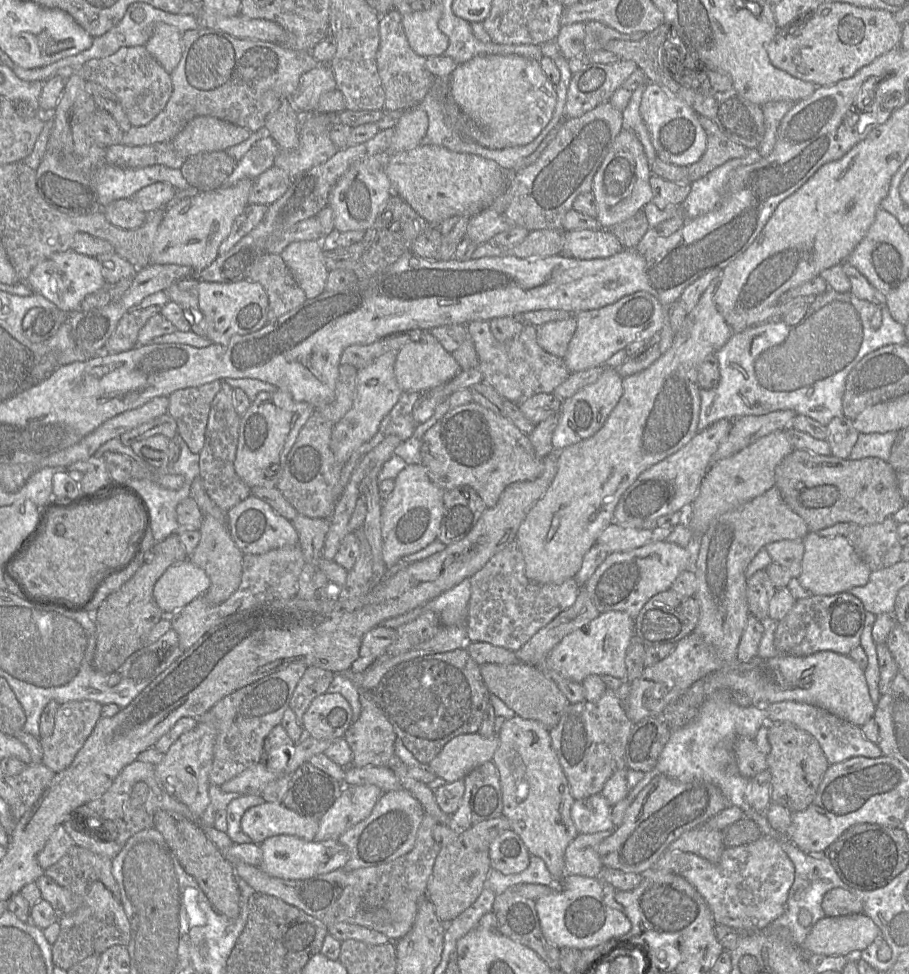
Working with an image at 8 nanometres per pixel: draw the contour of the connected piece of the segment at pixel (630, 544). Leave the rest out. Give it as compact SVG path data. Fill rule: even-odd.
M611 522L597 537L594 544L603 547L607 553L624 552L642 547L646 544L664 541L672 528L655 527L651 529L637 529L623 527Z

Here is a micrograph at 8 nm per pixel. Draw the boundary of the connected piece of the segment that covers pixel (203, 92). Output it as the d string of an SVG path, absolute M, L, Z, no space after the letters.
M202 27L183 33L183 54L177 68L171 73L173 91L166 106L144 126L132 126L123 133L120 144L128 146L148 146L171 141L197 116L213 116L232 124L244 127L251 133L265 127L265 108L261 99L265 92L274 91L287 98L295 93L300 78L320 63L308 51L291 50L284 46L259 40L233 37L220 30Z

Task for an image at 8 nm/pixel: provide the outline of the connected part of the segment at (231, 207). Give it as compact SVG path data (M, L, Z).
M242 179L214 191L201 192L166 207L165 216L154 238L149 264L177 264L195 271L208 267L219 255L220 244L228 237L235 219L248 205L254 180Z

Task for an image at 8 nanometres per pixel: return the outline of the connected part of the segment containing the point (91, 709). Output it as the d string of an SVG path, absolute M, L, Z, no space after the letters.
M75 700L61 704L55 715L52 734L39 738L43 749L42 763L55 773L66 769L83 747L96 723L101 718L102 706L93 700Z

